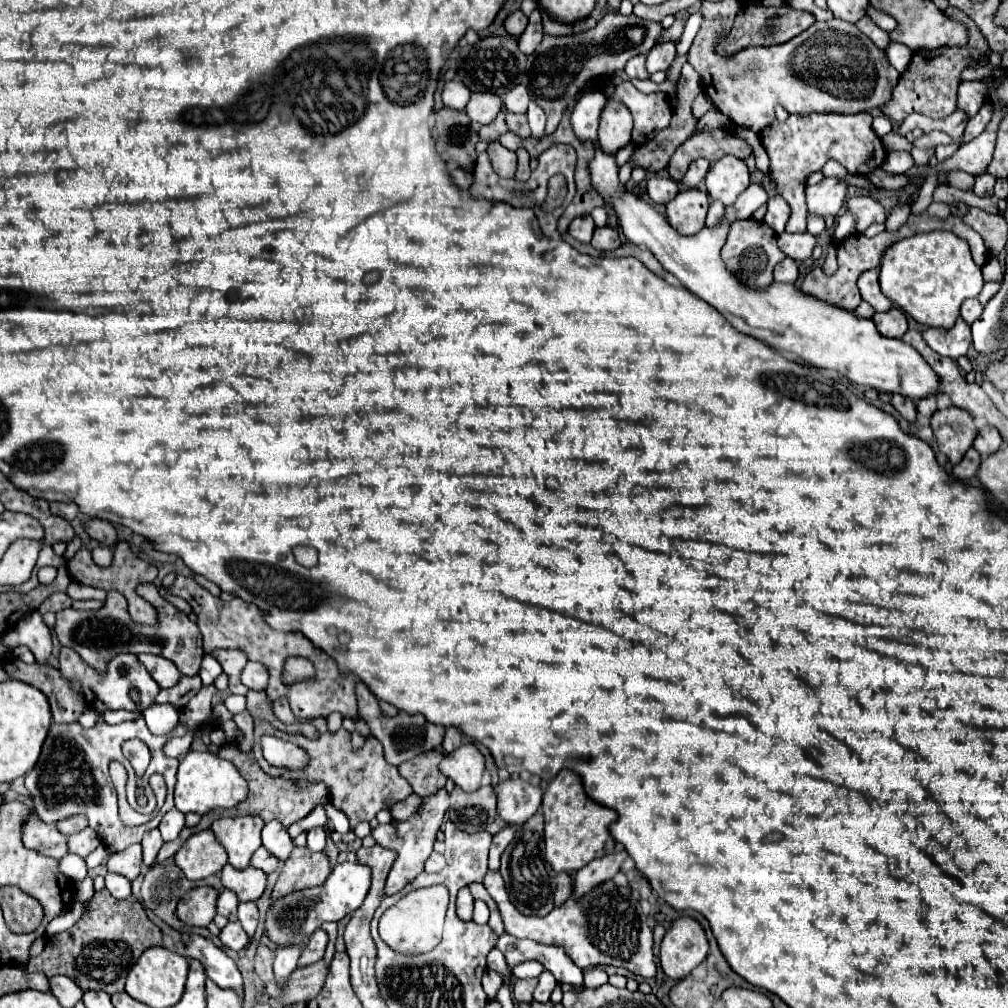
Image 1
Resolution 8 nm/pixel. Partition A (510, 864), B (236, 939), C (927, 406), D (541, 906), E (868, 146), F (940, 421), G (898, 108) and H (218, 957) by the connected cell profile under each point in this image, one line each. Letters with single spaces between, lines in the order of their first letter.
A D
B
C
E
F
G
H

